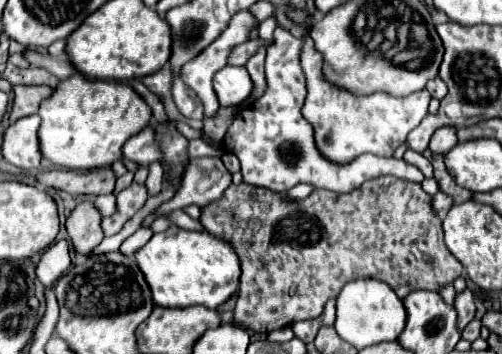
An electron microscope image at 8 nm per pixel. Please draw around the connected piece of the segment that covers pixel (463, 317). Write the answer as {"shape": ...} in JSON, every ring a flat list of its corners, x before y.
{"shape":[[468,288,464,292,456,294,454,308,458,310,458,328,462,330,474,318,474,312,476,312,476,306,474,306,474,300,472,300,472,292]]}

